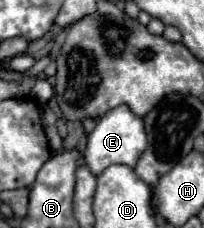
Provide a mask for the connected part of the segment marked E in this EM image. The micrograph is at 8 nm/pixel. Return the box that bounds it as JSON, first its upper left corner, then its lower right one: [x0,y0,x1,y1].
[84,105,146,177]

